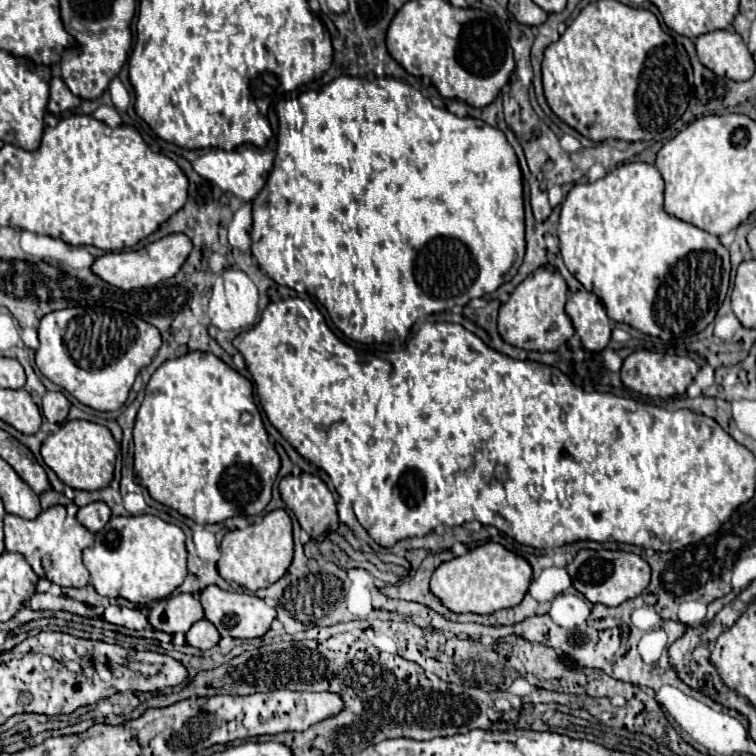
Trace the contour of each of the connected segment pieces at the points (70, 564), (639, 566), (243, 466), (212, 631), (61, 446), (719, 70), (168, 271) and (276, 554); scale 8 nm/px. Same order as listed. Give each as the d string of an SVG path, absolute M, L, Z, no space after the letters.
M54 505L30 521L10 513L4 517L6 549L22 553L38 577L44 577L60 587L84 587L88 583L90 573L82 563L82 551L92 547L92 541L94 535L84 529L76 517L70 517L62 505Z
M580 551L574 561L568 565L572 585L590 601L602 603L608 607L618 607L620 603L638 597L650 585L650 565L630 551Z
M192 351L156 369L146 385L146 397L134 424L135 481L148 489L152 499L200 525L220 523L236 515L248 517L268 505L278 469L280 457L268 441L254 403L254 387L246 377L204 351Z
M206 619L196 621L190 627L190 631L186 633L186 643L196 647L196 649L202 649L202 651L212 649L218 643L218 639L220 639L220 635L218 635L216 627L210 621L206 621Z
M68 421L56 433L50 433L42 443L44 463L58 475L64 485L84 491L108 487L114 475L116 453L118 443L114 441L110 429L92 421Z
M716 29L696 39L698 59L720 77L746 81L754 73L754 61L746 43L734 29Z
M182 233L178 235L168 235L162 237L160 241L154 241L150 245L146 245L140 251L122 251L122 252L108 252L102 257L98 257L92 263L92 273L98 275L102 281L118 287L118 289L140 289L140 287L150 287L156 285L162 279L174 277L180 269L180 265L184 263L184 259L188 257L192 249L192 243L188 241L188 237L184 237Z
M274 509L264 515L260 523L252 523L246 529L228 531L220 543L222 557L218 561L218 573L226 581L234 581L250 591L276 583L292 563L292 523L284 509Z

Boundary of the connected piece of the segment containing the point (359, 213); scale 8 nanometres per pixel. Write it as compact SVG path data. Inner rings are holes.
M340 75L338 79L330 81L328 85L320 87L320 89L310 89L310 91L304 91L300 93L298 97L294 99L287 99L276 105L276 115L278 115L278 149L276 149L276 157L274 157L274 169L264 185L264 189L258 193L258 197L252 202L252 231L250 231L250 239L252 239L252 255L256 257L260 269L266 271L266 275L270 279L274 279L278 285L286 285L290 289L294 289L297 292L298 297L303 299L318 299L332 323L352 341L358 341L358 343L388 343L392 345L394 349L402 347L408 333L410 333L410 327L414 325L416 319L424 317L424 315L432 315L432 313L440 313L440 311L448 311L448 309L454 309L454 307L464 307L470 299L474 297L482 297L486 293L492 293L494 289L498 289L504 281L508 281L516 271L518 267L522 265L522 259L524 259L524 201L522 201L522 171L520 171L520 165L518 165L518 159L516 159L516 153L514 149L510 147L510 143L506 141L506 135L498 129L498 127L490 127L486 125L484 121L480 119L472 119L472 117L456 117L452 115L448 109L444 107L434 107L430 99L426 99L418 89L414 89L412 85L400 81L400 79L392 79L392 77L382 77L382 79L374 79L374 81L368 81L368 79L362 79L362 77L350 77L350 75Z

